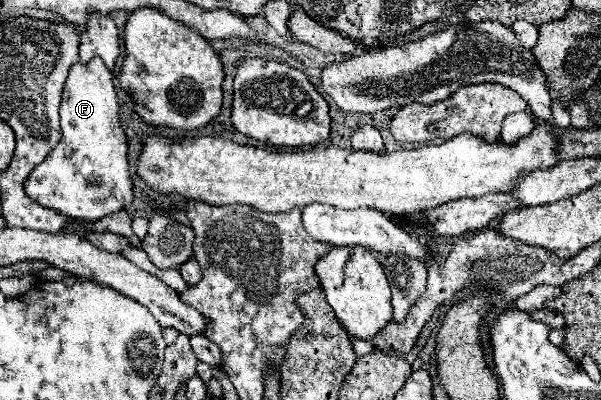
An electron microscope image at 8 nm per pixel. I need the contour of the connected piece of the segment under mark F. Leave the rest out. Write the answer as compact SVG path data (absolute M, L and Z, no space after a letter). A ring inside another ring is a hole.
M95 57L87 65L73 65L69 77L63 87L63 101L61 101L61 131L63 137L57 147L39 163L29 179L25 181L25 193L43 207L55 209L63 215L69 215L79 221L99 221L107 215L123 211L133 203L133 181L129 171L129 155L127 155L127 135L121 127L119 117L119 99L113 87L113 73L107 71L103 61Z

